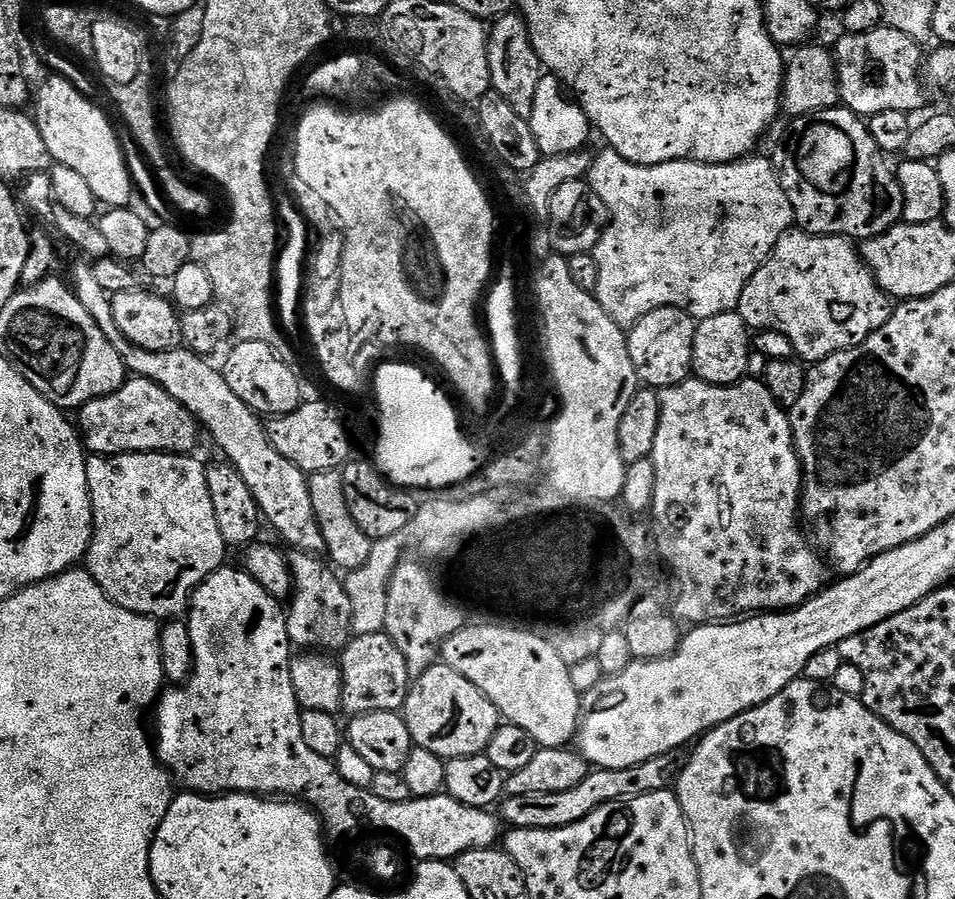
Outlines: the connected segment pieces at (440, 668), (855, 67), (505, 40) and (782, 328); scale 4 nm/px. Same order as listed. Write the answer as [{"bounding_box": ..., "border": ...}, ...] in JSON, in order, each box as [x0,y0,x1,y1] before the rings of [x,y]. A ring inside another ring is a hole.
[{"bounding_box":[402,662,502,762],"border":[[[443,662],[430,665],[421,676],[411,681],[402,715],[412,735],[413,745],[430,750],[430,754],[438,754],[445,762],[487,753],[490,738],[494,738],[494,730],[498,730],[502,723],[501,714],[494,702],[490,702],[490,698],[486,698],[486,694],[482,694],[482,690],[478,690],[470,678],[462,678],[458,670],[450,670],[450,666]]]},{"bounding_box":[834,26,925,118],"border":[[[881,26],[866,34],[844,34],[834,44],[836,57],[836,73],[840,87],[840,104],[855,112],[861,118],[869,118],[886,110],[898,110],[907,114],[915,114],[924,104],[925,81],[922,79],[922,48],[902,34],[902,30],[894,30]]]},{"bounding_box":[488,14,542,120],"border":[[[519,14],[501,16],[491,25],[488,34],[488,57],[490,58],[490,74],[492,75],[492,91],[502,94],[506,102],[510,102],[511,108],[522,118],[527,120],[534,110],[534,94],[538,90],[538,82],[542,75],[542,65],[538,58],[538,50],[534,48],[534,42],[528,33],[528,23]]]},{"bounding_box":[738,230,893,366],"border":[[[790,230],[786,234],[782,234],[782,238],[778,238],[774,250],[768,256],[768,261],[756,271],[754,278],[750,278],[750,282],[746,282],[746,290],[742,290],[742,298],[740,299],[738,311],[741,318],[748,324],[749,329],[778,330],[778,334],[786,334],[786,338],[790,338],[790,342],[792,343],[793,353],[795,353],[805,365],[815,366],[819,364],[821,360],[830,358],[842,350],[850,350],[862,342],[866,342],[866,338],[870,338],[870,334],[874,334],[874,330],[886,326],[893,307],[893,301],[878,286],[878,282],[872,277],[872,271],[870,271],[866,265],[864,265],[863,260],[861,260],[857,245],[853,243],[853,241],[847,240],[845,236],[815,236],[803,230]]]}]

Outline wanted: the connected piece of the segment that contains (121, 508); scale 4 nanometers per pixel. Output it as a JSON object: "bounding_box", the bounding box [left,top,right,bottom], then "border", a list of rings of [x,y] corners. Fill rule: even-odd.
{"bounding_box":[86,452,226,622],"border":[[[124,452],[120,456],[88,456],[86,478],[92,503],[92,541],[86,557],[86,571],[115,604],[139,616],[151,616],[157,622],[183,617],[189,611],[196,587],[225,563],[226,545],[218,531],[218,522],[214,519],[214,506],[210,502],[210,490],[206,486],[206,464],[205,461],[195,460],[196,458],[195,455],[179,452]]]}

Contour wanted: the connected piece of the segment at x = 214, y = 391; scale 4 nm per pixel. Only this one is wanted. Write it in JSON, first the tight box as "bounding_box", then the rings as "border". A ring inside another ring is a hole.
{"bounding_box":[70,262,324,554],"border":[[[83,262],[72,268],[72,280],[70,287],[76,293],[78,302],[86,306],[86,314],[94,318],[98,330],[106,334],[106,342],[118,350],[118,358],[122,358],[125,369],[135,379],[149,380],[160,384],[186,410],[191,416],[196,417],[199,427],[204,428],[212,435],[212,440],[224,451],[223,459],[234,465],[238,474],[246,481],[246,486],[254,494],[254,498],[260,507],[260,515],[265,521],[272,523],[272,528],[289,544],[289,549],[297,552],[310,552],[320,554],[324,552],[324,539],[322,530],[314,518],[314,502],[310,502],[310,486],[308,476],[290,458],[282,458],[278,450],[268,437],[268,429],[265,421],[230,390],[223,371],[211,363],[211,359],[200,356],[187,346],[171,348],[170,350],[142,350],[134,346],[118,330],[118,322],[114,322],[114,310],[112,309],[112,296],[106,290],[102,290],[98,278],[94,278],[92,264]]]}

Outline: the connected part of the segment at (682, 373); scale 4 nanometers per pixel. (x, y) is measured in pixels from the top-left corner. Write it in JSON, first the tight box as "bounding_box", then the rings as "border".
{"bounding_box":[627,308,697,390],"border":[[[655,308],[627,329],[630,362],[636,367],[636,378],[641,385],[659,390],[678,386],[693,375],[692,355],[697,321],[681,308]]]}

